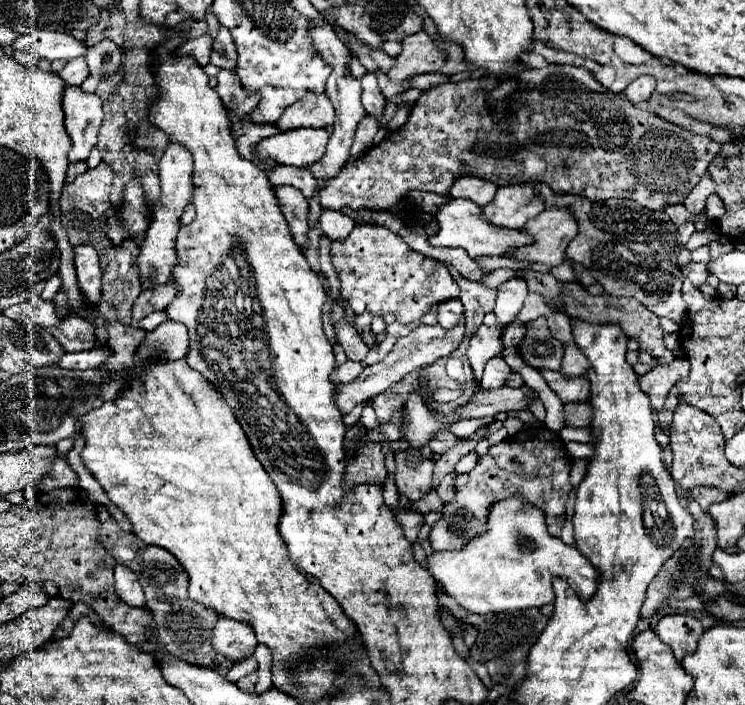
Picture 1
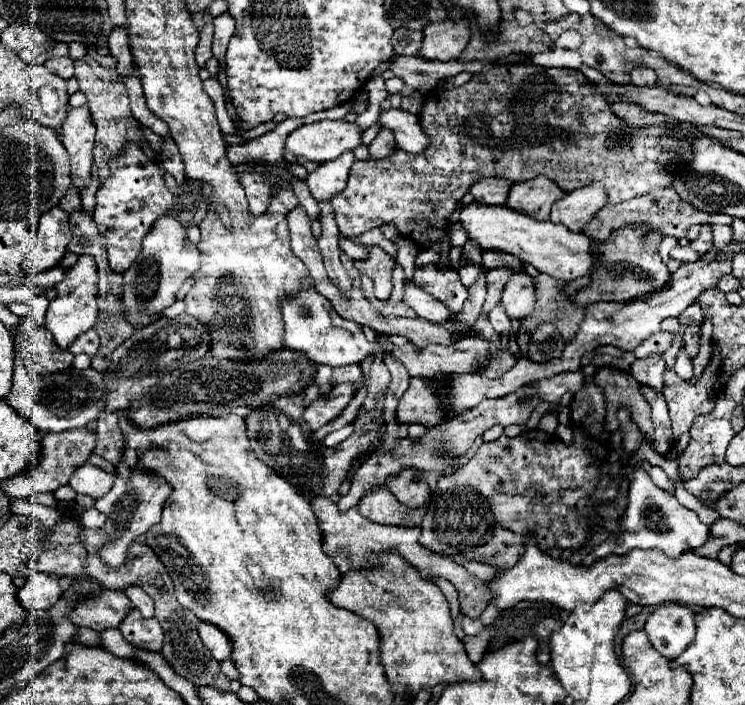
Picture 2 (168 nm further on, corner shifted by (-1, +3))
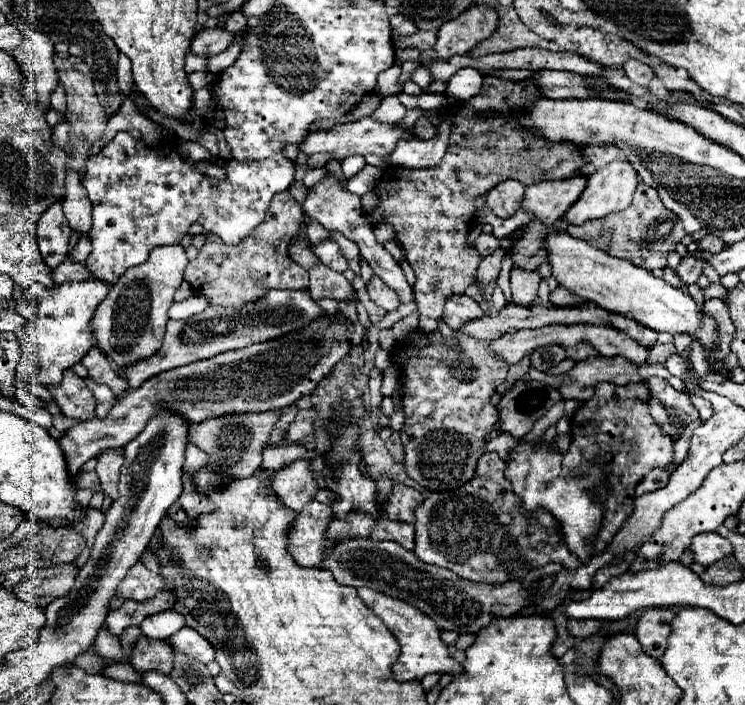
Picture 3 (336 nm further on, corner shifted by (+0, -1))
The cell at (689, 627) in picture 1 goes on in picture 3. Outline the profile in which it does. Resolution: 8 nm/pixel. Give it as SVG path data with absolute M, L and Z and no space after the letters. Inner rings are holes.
M653 608L639 618L635 636L649 656L659 660L665 654L667 640L671 636L673 618L675 618L675 612L671 608Z

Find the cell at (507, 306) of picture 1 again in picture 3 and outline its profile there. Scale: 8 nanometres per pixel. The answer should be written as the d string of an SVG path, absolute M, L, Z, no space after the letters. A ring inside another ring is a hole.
M511 270L511 294L517 306L531 306L537 298L539 288L539 274L527 270Z

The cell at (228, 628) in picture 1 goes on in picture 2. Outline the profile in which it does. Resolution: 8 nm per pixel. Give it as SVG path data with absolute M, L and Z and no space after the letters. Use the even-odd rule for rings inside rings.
M206 622L198 624L198 634L204 642L204 646L212 652L212 656L216 660L226 660L230 658L230 646L228 646L228 636L220 634L220 630L216 630L216 626L210 626Z

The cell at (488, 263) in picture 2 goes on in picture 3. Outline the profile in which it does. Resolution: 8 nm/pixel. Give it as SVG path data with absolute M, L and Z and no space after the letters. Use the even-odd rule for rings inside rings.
M481 234L479 238L477 238L477 242L475 242L475 248L479 250L479 256L481 258L487 258L487 256L491 256L497 248L499 248L499 238L495 238L493 234Z

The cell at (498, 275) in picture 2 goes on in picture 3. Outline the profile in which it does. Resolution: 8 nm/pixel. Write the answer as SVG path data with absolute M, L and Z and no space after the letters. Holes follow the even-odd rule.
M533 220L533 222L529 222L525 226L525 230L527 230L527 234L523 234L523 238L519 238L519 242L515 242L515 250L511 254L511 260L513 260L513 266L525 268L525 270L535 270L545 262L543 258L547 256L545 242L543 242L545 234L547 232L563 232L563 230L567 230L567 222L559 220L559 222L555 222L555 226L547 228L547 226L543 226L543 222ZM531 258L539 258L541 264L533 262Z

